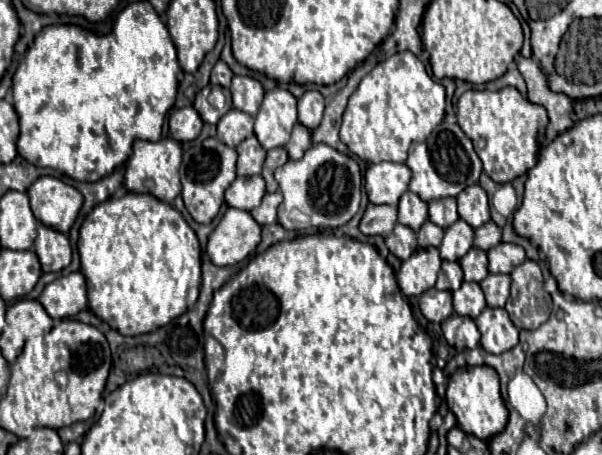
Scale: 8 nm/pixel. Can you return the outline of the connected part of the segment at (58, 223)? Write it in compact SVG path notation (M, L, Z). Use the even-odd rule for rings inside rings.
M56 177L36 179L28 189L28 197L34 217L52 229L60 229L60 233L70 231L84 201L78 189Z

